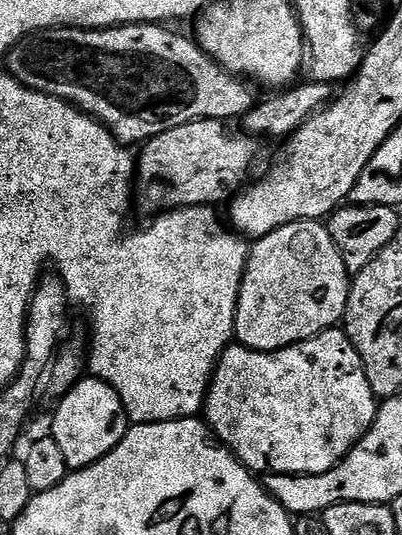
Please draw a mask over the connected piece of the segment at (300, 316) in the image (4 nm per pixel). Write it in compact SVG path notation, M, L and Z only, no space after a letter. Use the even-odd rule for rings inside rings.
M304 219L283 225L271 233L267 233L263 238L256 240L249 251L249 260L245 266L245 276L239 289L239 301L237 302L237 312L235 313L235 329L233 330L236 342L247 349L256 351L278 351L284 347L295 345L299 341L307 341L324 331L334 330L344 320L347 309L347 297L351 286L351 273L345 267L343 257L331 237L328 226L324 222L315 219Z

